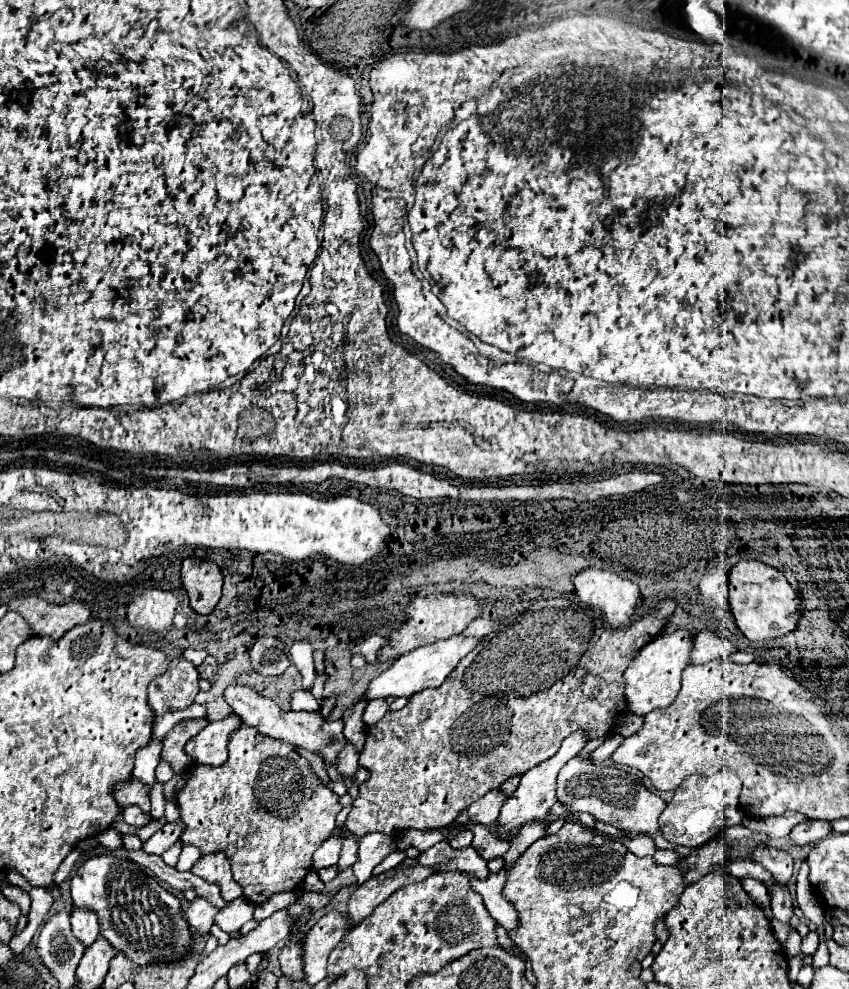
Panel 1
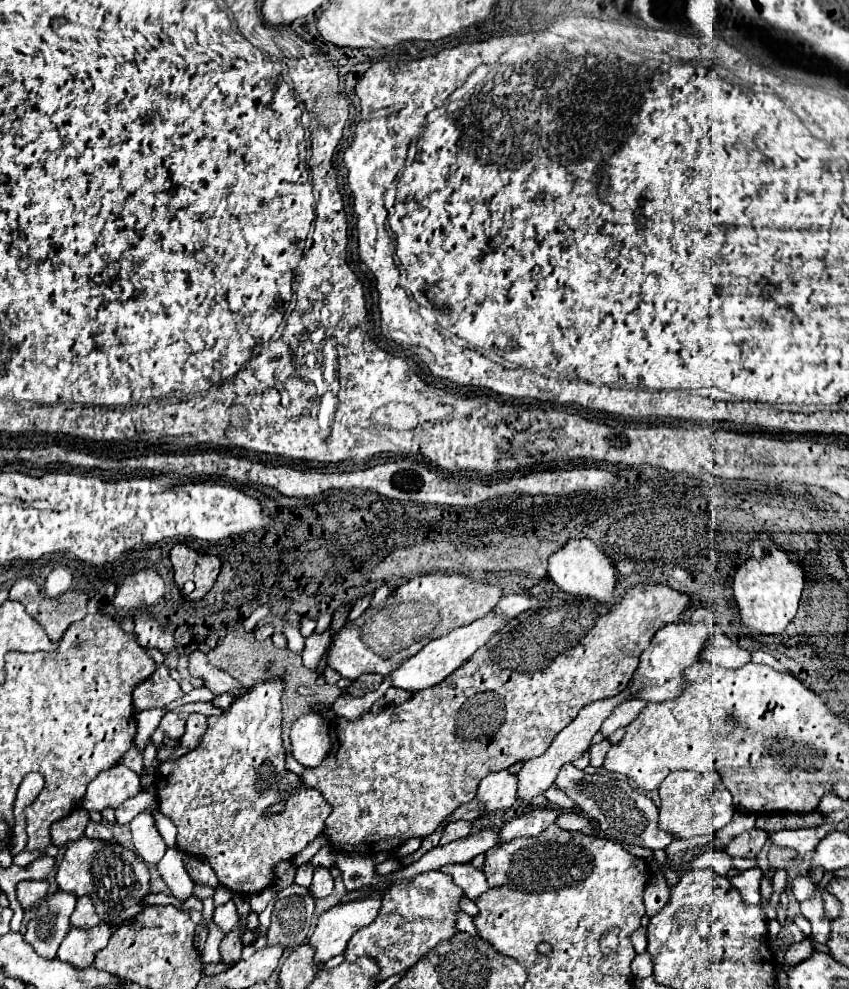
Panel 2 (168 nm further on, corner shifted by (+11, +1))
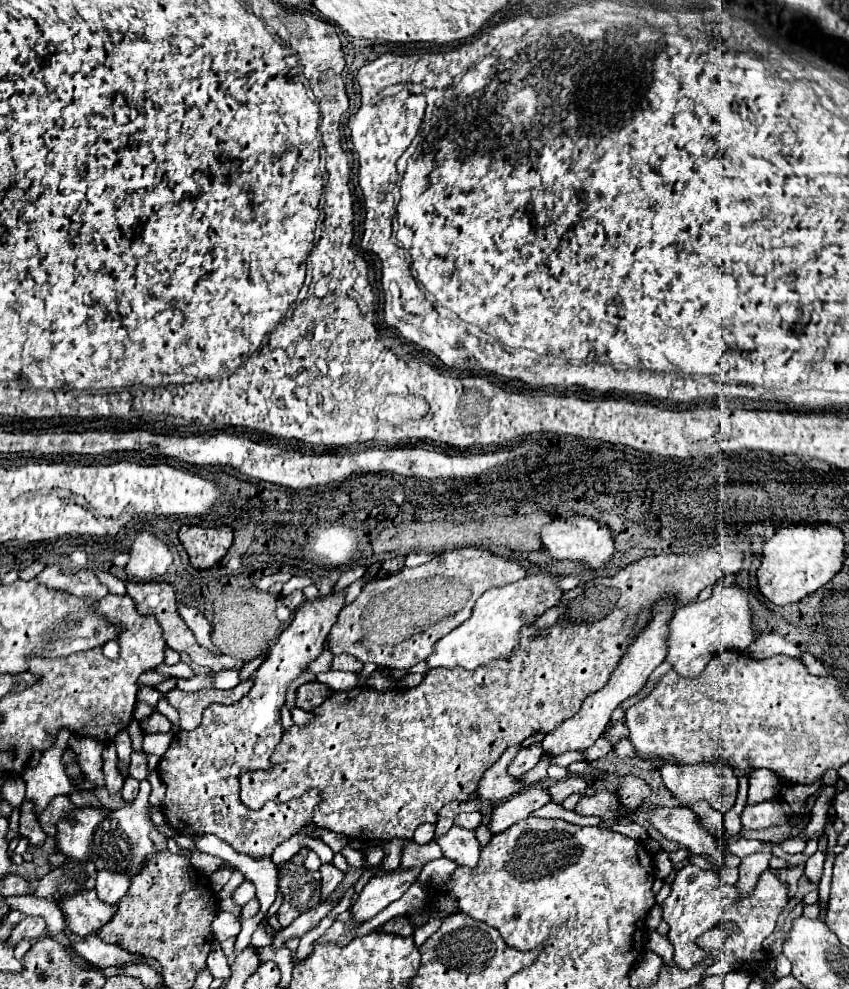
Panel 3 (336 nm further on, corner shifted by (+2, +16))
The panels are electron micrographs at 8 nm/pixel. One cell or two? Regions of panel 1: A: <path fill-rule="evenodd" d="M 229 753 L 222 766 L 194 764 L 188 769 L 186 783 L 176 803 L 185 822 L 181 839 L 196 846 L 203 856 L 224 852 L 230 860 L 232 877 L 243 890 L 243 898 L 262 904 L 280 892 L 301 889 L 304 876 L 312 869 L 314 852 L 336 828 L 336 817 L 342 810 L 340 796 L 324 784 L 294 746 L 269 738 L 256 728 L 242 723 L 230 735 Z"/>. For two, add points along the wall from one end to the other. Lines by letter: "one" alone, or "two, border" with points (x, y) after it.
A: one

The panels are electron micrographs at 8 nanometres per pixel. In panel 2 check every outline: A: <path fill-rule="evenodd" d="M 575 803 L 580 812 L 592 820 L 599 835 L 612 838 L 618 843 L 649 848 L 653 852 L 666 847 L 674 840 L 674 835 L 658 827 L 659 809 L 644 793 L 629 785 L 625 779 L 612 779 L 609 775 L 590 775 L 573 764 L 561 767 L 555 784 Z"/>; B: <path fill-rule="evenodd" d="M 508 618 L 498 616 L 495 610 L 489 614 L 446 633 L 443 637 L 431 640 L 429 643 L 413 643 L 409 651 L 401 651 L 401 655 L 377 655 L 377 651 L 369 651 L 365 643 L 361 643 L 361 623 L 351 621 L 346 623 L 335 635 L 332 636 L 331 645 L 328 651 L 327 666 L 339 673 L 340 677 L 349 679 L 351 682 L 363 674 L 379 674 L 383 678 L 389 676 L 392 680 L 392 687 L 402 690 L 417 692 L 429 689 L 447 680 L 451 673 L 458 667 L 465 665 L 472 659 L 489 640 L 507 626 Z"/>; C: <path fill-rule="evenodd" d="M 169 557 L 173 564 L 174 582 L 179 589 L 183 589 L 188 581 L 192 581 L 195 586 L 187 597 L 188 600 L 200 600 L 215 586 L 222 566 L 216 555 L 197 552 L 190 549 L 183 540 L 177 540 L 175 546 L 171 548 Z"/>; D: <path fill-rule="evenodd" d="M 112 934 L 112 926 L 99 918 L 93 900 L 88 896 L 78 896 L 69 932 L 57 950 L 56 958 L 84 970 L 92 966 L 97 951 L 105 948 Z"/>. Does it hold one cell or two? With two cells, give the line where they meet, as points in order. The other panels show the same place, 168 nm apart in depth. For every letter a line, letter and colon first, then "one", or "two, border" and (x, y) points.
A: one
B: two, border (426, 644), (406, 659), (387, 675)
C: one
D: two, border (101, 922), (87, 929), (70, 924)

